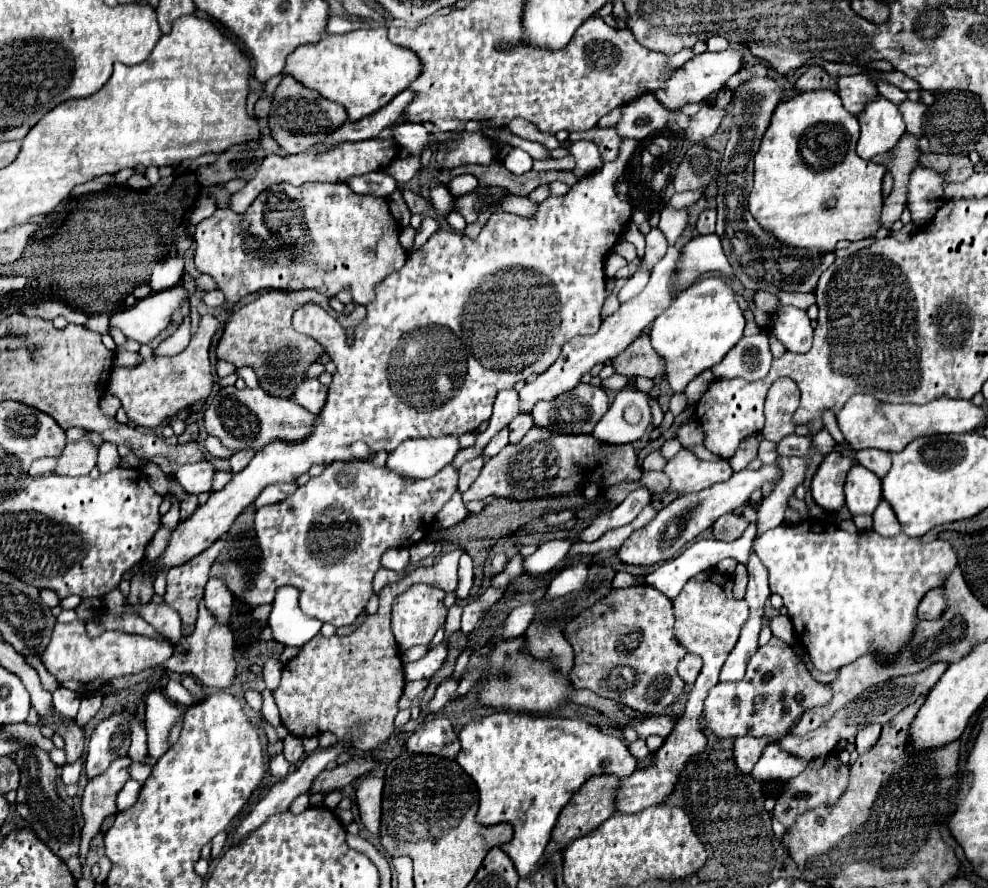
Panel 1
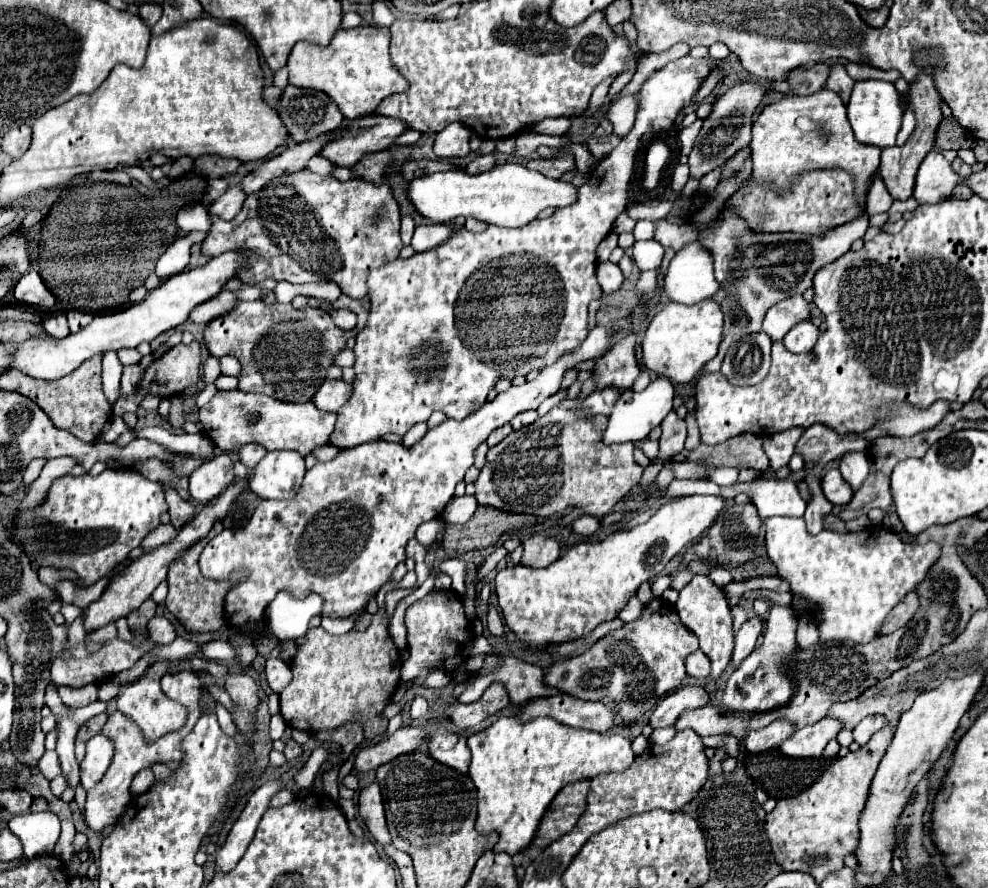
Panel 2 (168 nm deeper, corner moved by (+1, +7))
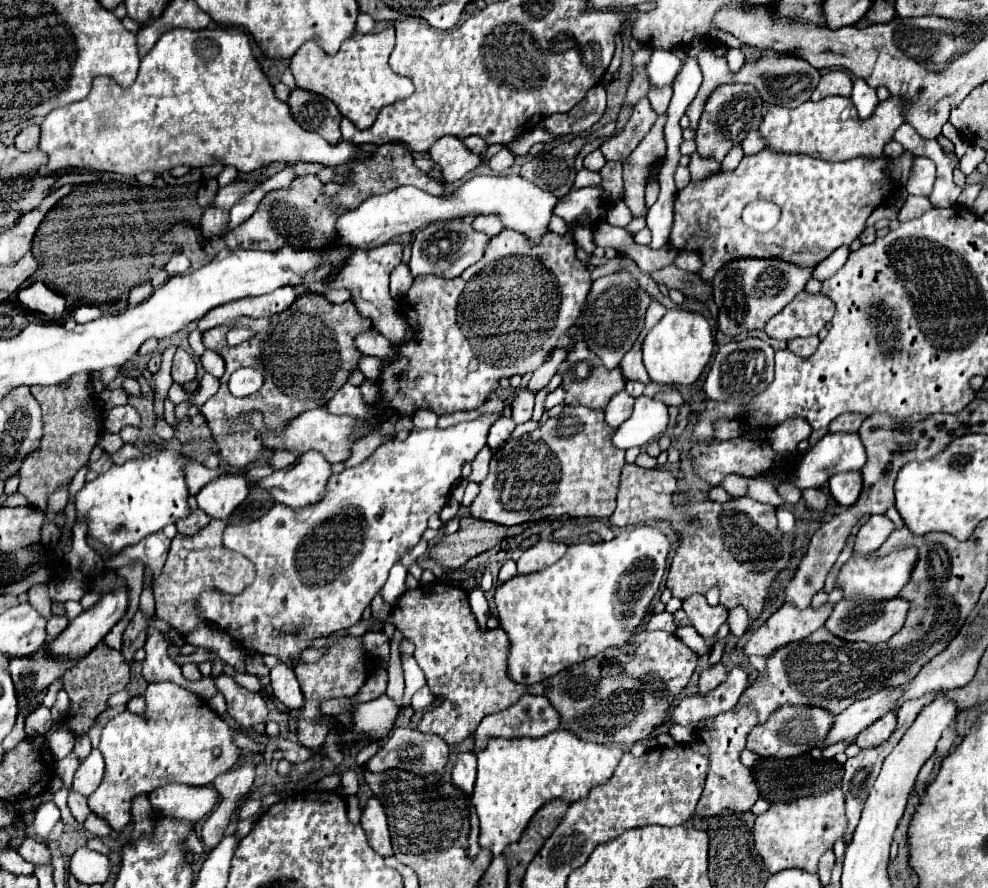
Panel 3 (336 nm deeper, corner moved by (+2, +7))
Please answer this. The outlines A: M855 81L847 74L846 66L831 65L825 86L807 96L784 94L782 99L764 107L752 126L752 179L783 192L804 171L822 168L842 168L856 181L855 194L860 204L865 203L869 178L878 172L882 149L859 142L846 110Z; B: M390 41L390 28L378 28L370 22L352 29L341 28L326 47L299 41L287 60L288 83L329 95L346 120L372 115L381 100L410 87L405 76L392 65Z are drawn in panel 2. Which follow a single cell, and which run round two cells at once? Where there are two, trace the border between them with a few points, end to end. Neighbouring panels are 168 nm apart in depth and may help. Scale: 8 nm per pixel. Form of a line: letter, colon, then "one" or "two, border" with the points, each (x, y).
A: two, border (824, 88), (832, 90), (846, 103)
B: one

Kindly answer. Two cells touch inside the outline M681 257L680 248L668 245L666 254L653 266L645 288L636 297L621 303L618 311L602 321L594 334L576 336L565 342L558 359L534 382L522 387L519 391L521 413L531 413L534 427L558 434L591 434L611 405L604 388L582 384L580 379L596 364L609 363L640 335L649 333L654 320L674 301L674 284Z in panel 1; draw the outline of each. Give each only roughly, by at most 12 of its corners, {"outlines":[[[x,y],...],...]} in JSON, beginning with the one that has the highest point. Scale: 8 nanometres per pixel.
{"outlines":[[[668,245],[645,288],[519,391],[521,413],[573,390],[674,301],[680,248]],[[578,383],[531,410],[534,427],[591,434],[611,406],[604,388]]]}

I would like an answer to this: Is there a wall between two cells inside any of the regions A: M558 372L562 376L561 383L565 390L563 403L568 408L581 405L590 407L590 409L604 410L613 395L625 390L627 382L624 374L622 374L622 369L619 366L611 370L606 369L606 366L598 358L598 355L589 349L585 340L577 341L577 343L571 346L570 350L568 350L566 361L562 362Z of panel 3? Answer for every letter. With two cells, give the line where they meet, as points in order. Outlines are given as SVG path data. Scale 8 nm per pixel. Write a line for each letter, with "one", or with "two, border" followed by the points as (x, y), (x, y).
A: one

